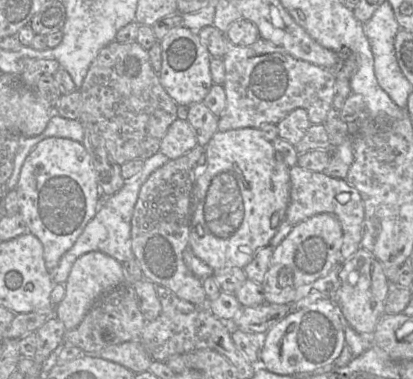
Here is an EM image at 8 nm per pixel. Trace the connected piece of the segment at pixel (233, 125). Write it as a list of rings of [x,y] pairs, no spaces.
[[[261,38],[251,46],[238,46],[227,40],[227,51],[223,61],[225,67],[225,82],[223,86],[226,93],[227,106],[219,118],[219,132],[241,128],[259,128],[263,124],[277,125],[289,113],[298,108],[306,110],[312,125],[323,124],[326,120],[335,90],[335,75],[332,70],[296,59],[282,47]]]

